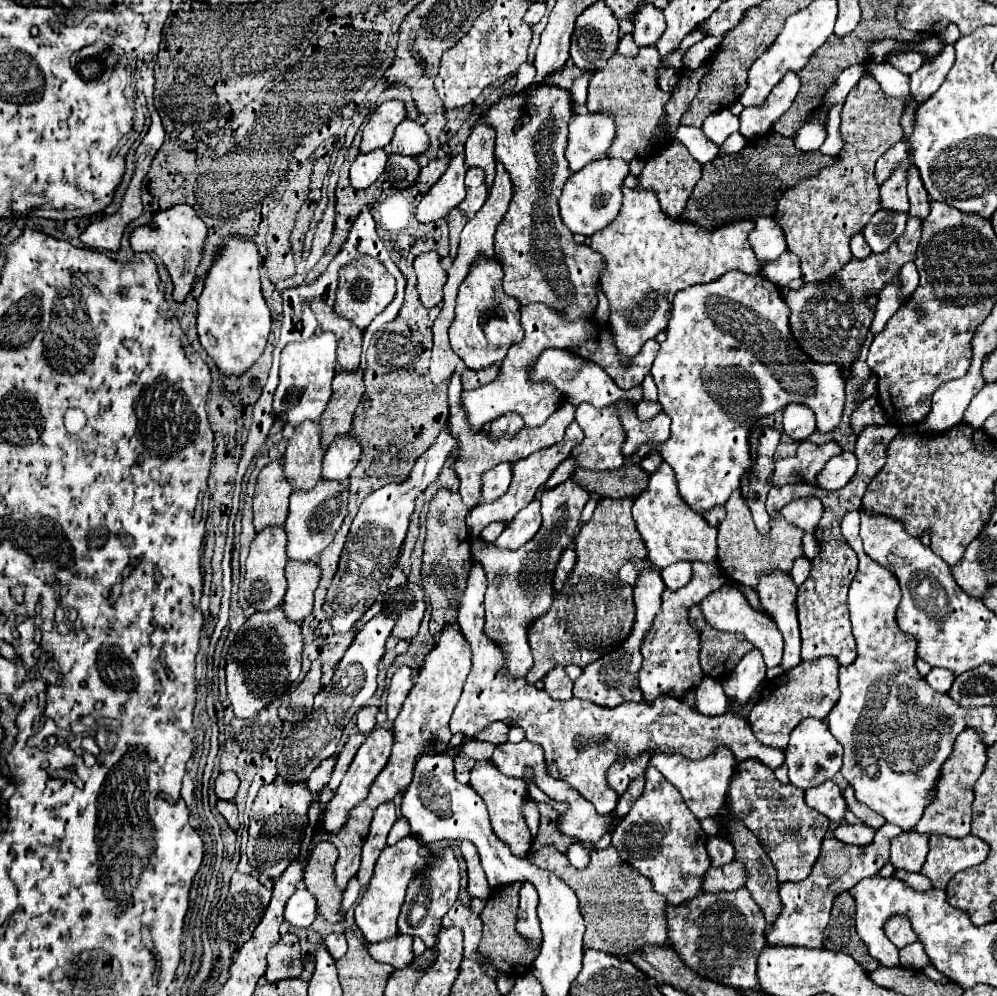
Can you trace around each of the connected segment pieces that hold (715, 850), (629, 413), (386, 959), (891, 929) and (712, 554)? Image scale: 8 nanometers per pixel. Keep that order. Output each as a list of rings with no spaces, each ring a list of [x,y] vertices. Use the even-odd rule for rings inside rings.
[[[715,835],[707,841],[707,853],[711,857],[711,863],[713,865],[725,865],[725,863],[731,863],[733,861],[733,847],[729,845],[729,841],[725,841],[721,835]]]
[[[617,401],[617,415],[619,415],[621,427],[625,431],[625,443],[621,449],[625,457],[635,453],[635,447],[639,447],[641,443],[647,443],[647,441],[661,443],[661,441],[669,439],[671,419],[665,413],[659,413],[657,417],[653,417],[649,421],[641,421],[641,419],[637,419],[633,405],[627,405],[625,401]]]
[[[395,935],[393,939],[368,945],[368,951],[379,963],[391,963],[395,969],[405,969],[413,963],[413,937],[409,935]]]
[[[893,915],[891,919],[887,919],[885,935],[897,949],[903,949],[905,945],[917,941],[917,935],[913,933],[911,923],[909,923],[909,919],[905,919],[905,915]]]
[[[667,463],[649,477],[649,489],[633,501],[633,519],[647,545],[647,559],[663,569],[677,561],[715,561],[717,559],[717,527],[711,527],[701,515],[691,511],[677,491],[675,473]]]

